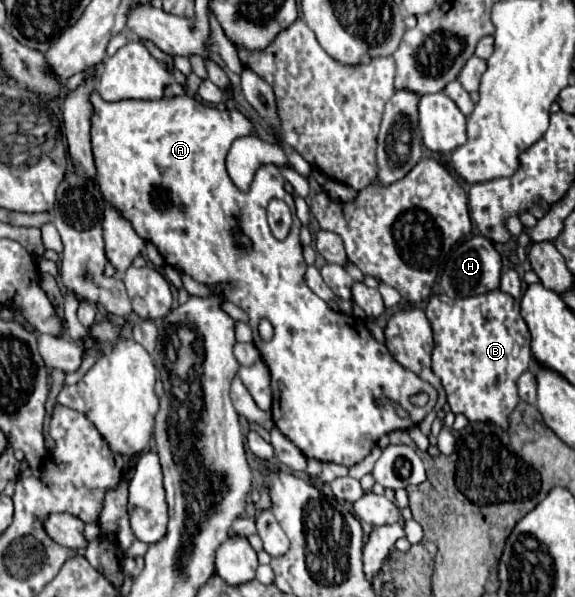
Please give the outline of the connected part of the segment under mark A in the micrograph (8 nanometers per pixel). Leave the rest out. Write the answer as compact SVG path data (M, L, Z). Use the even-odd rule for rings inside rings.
M92 92L92 104L92 150L98 172L98 186L104 200L132 224L140 238L152 240L166 264L192 276L196 282L206 284L210 290L222 294L226 300L248 314L254 346L270 370L272 420L276 428L286 438L290 438L290 442L300 448L306 458L354 466L370 454L380 436L392 430L406 430L424 420L424 416L436 404L436 390L410 370L404 370L398 362L392 362L386 346L378 344L360 320L356 328L354 316L332 310L306 286L306 262L300 244L302 224L296 216L292 196L284 190L280 168L274 164L262 166L256 172L248 192L240 192L230 180L224 158L232 142L256 130L240 110L210 108L190 96L106 102L98 96L98 92ZM272 198L284 200L292 210L294 222L290 234L284 240L276 240L266 222L266 206ZM234 228L240 228L240 232L248 236L250 248L238 244ZM262 318L270 320L274 326L274 338L270 342L262 342L258 336L258 322ZM416 392L428 392L430 400L424 408L410 404L408 398ZM382 400L398 402L408 412L408 418L398 418L396 414L382 412Z

